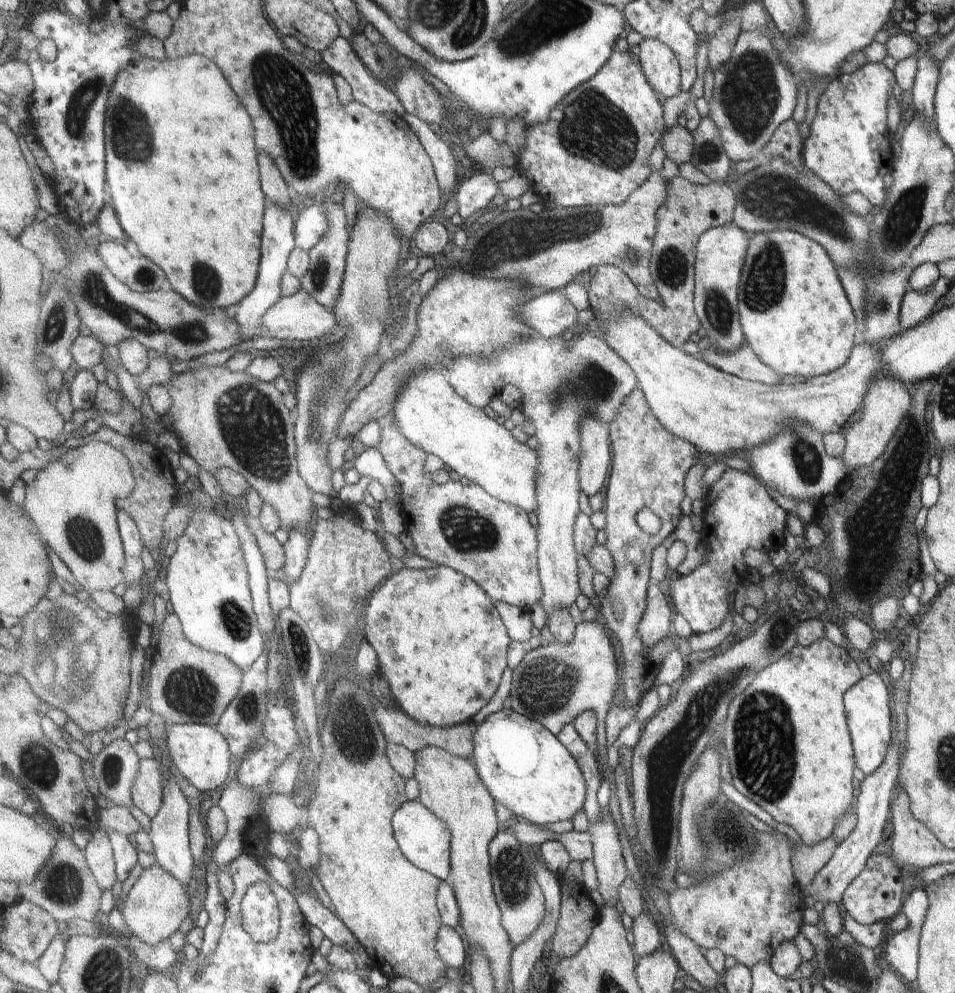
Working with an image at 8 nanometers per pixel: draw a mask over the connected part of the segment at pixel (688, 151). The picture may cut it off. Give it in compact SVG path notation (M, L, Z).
M677 124L665 130L661 144L666 158L669 158L672 164L691 163L694 153L694 136L685 127Z

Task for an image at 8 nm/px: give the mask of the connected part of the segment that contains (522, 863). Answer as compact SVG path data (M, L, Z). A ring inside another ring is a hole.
M501 829L490 844L490 869L494 891L502 912L502 925L515 949L528 941L546 918L546 894L536 877L536 862L515 833Z

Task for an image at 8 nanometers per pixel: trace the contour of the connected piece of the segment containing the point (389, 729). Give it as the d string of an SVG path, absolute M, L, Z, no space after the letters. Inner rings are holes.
M375 701L376 719L383 729L387 742L405 745L410 751L418 751L426 746L439 747L469 759L474 756L474 732L470 723L453 725L450 727L438 727L426 725L412 719L401 708L387 708L384 704Z

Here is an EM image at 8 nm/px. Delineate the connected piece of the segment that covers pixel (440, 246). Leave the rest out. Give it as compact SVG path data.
M439 214L436 218L423 223L413 236L416 246L428 257L446 252L452 246L449 241L449 232L442 224L443 219L442 214Z

